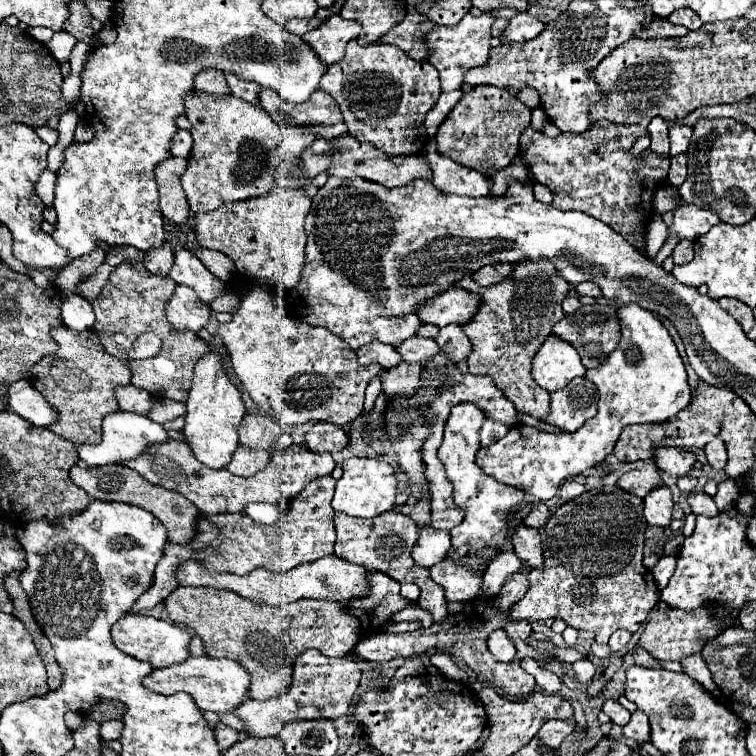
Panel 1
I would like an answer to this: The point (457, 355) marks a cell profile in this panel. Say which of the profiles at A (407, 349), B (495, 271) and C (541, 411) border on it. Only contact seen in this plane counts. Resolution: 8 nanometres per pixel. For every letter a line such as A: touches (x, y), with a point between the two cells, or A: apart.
A: touches (438, 345)
B: apart
C: touches (469, 340)

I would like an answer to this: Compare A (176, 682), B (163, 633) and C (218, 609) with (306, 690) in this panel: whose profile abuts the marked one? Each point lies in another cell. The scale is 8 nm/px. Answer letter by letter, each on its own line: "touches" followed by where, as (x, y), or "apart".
A: touches (241, 703)
B: apart
C: touches (292, 672)

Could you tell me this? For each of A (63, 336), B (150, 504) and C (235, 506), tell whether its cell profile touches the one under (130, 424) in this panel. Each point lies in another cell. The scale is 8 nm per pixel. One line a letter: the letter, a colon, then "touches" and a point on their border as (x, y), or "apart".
A: touches (102, 431)
B: touches (100, 466)
C: touches (147, 450)

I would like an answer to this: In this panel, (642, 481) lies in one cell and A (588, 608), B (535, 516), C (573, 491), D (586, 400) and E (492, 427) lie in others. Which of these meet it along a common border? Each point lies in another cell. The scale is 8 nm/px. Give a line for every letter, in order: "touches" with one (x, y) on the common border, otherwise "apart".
A: touches (629, 492)
B: apart
C: apart
D: apart
E: apart

